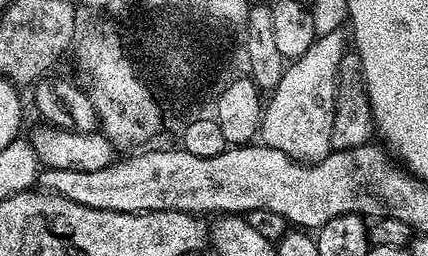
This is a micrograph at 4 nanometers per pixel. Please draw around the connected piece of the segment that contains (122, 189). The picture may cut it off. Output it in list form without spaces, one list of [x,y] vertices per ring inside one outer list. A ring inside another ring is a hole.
[[[251,142],[246,146],[228,146],[221,154],[217,154],[217,158],[197,158],[197,154],[189,154],[180,150],[178,147],[171,148],[168,152],[143,152],[140,156],[131,156],[128,160],[118,159],[115,163],[109,165],[105,169],[93,170],[92,172],[82,172],[81,170],[63,170],[51,169],[40,171],[38,173],[38,187],[48,192],[55,192],[59,196],[69,198],[73,202],[77,202],[81,206],[93,207],[97,210],[109,210],[110,212],[189,212],[192,214],[204,214],[203,212],[215,212],[211,214],[251,214],[247,212],[259,212],[262,208],[268,208],[275,216],[284,216],[288,220],[288,225],[298,226],[303,230],[318,230],[323,225],[328,224],[333,218],[344,216],[350,212],[355,213],[355,204],[359,204],[359,196],[355,196],[355,164],[359,164],[359,160],[355,160],[355,156],[337,156],[334,152],[318,160],[316,164],[300,163],[294,160],[287,153],[277,150],[276,148],[268,148],[262,142]]]

